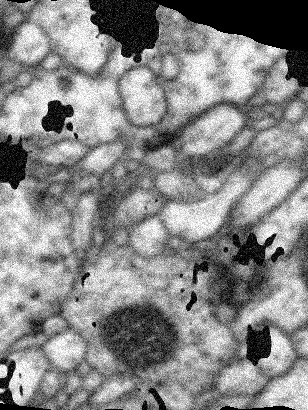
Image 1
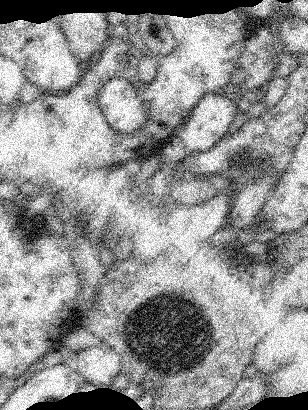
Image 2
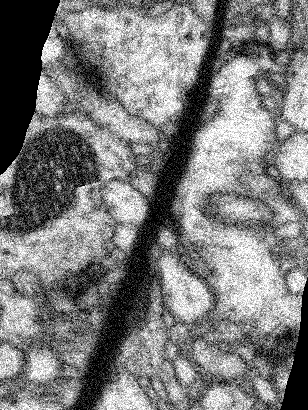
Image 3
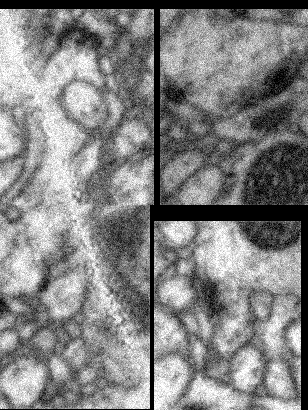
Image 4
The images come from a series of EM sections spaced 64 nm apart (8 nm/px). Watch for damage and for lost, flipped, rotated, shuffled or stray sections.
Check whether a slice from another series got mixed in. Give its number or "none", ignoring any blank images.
none

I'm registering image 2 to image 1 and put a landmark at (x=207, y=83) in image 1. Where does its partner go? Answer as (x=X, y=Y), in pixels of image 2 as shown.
(x=185, y=82)

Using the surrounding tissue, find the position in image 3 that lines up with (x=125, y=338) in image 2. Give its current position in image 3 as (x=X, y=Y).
(x=69, y=133)

